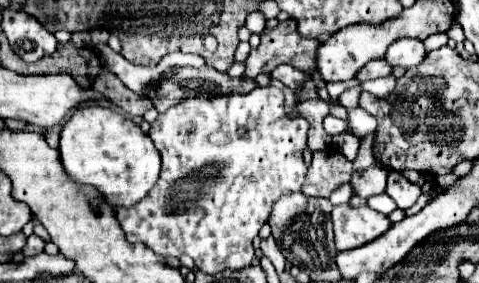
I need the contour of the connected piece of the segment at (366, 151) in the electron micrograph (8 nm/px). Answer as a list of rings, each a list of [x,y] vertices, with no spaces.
[[[376,131],[370,133],[367,137],[364,137],[364,141],[362,141],[362,145],[360,145],[360,151],[358,151],[356,159],[352,161],[356,171],[364,171],[364,169],[368,169],[368,167],[372,167],[372,165],[376,163],[376,159],[372,157],[372,145],[375,135]]]

